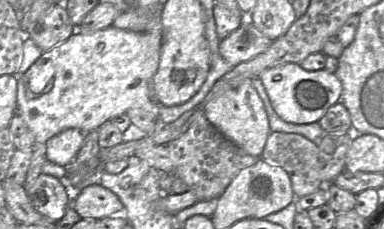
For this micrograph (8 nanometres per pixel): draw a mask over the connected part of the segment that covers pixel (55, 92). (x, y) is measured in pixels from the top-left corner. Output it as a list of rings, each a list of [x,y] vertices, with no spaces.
[[[161,20],[159,30],[144,32],[122,30],[112,25],[94,32],[81,32],[75,28],[66,41],[43,52],[24,74],[17,77],[17,112],[35,138],[31,163],[23,185],[27,193],[42,173],[46,161],[46,142],[56,134],[69,128],[77,128],[87,133],[131,108],[153,110],[156,101],[152,97],[152,78],[158,69],[161,44]]]

